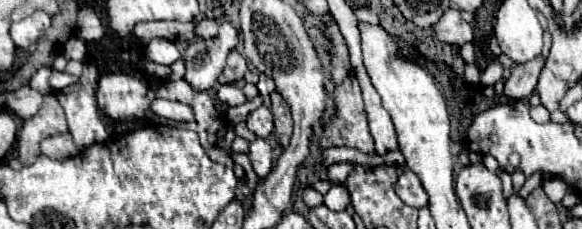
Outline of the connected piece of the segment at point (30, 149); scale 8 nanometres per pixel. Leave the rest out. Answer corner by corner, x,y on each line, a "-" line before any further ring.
44,95
44,105
38,111
38,115
34,115
32,119
28,119
18,135
18,159
22,165
32,165
36,161
36,157
40,155
40,141
46,137
54,137
54,135
64,135
68,133
68,123
66,123
66,115
64,109
60,107
58,99
54,95

